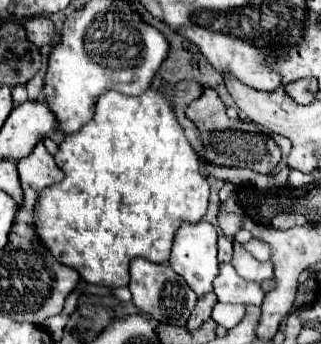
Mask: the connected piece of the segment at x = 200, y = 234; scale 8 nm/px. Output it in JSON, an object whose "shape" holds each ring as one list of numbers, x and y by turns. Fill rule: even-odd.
{"shape":[[198,221,198,223,182,223,180,229,176,231,174,237,174,245,172,245,172,255,168,265,180,275,184,277,184,281,192,287,192,291,200,297,204,293,212,291,212,281,218,275,220,267,218,267,218,233,214,229,212,223,208,221]]}

